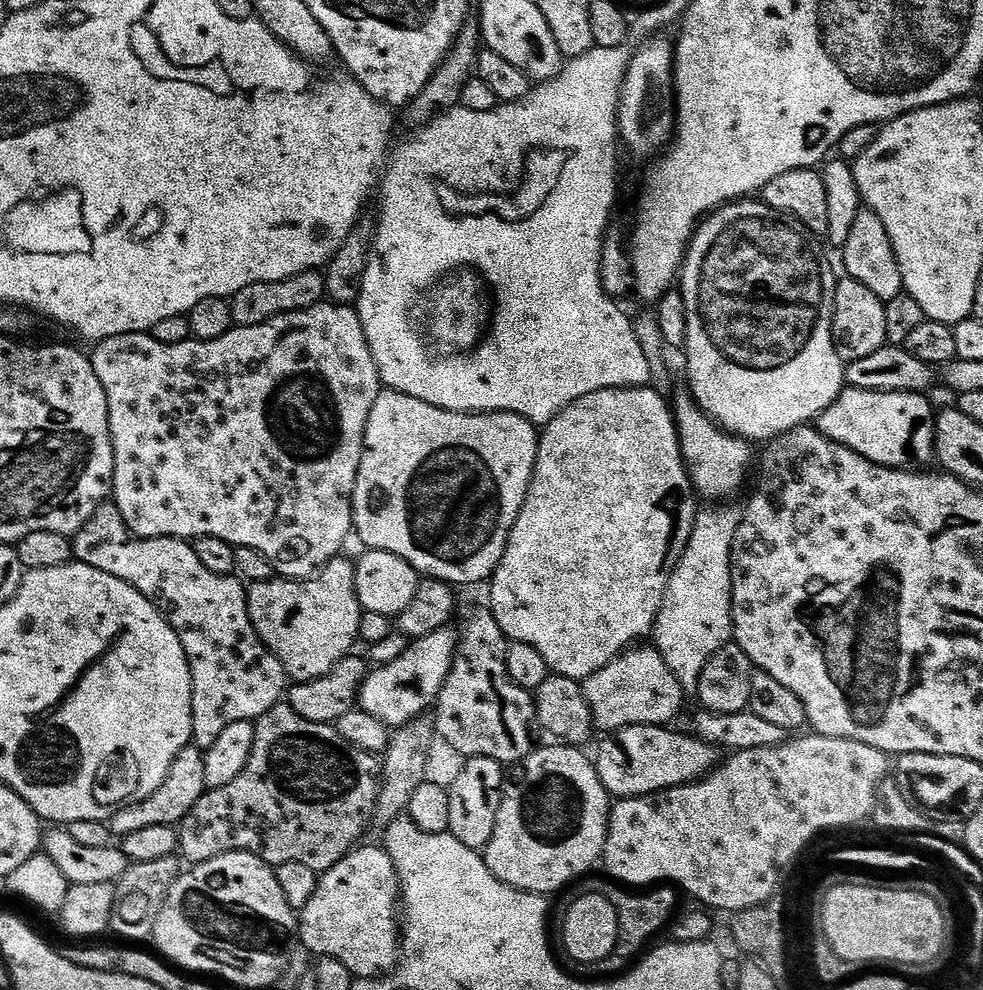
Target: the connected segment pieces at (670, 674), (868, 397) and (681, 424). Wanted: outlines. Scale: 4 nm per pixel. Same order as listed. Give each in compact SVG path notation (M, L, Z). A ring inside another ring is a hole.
M633 646L614 657L604 668L583 681L582 687L592 707L592 719L597 725L659 724L668 726L684 704L686 689L666 662L659 648Z
M845 386L836 401L818 417L820 433L845 444L858 454L887 468L904 468L913 465L928 466L932 451L937 451L937 413L923 392L915 390L885 390L859 386Z
M689 396L678 397L676 404L674 400L674 419L676 430L680 433L680 453L684 456L688 474L692 477L693 489L701 497L709 496L709 501L727 501L727 496L734 495L748 476L753 445L739 435L736 437L723 432L710 417L704 416L705 409Z

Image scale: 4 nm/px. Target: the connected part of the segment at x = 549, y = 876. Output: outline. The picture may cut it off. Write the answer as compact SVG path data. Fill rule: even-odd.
M552 743L556 744L549 748L533 747L531 754L507 773L492 840L483 853L488 869L499 880L524 892L553 894L559 888L566 887L571 880L590 871L595 860L597 863L603 857L604 843L608 837L610 793L596 773L593 757L579 752L576 749L579 747L571 743Z

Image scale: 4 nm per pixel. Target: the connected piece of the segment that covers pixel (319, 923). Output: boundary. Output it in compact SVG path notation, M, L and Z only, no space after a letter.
M365 846L357 847L355 850L343 856L332 868L320 876L318 886L314 890L314 898L310 898L310 902L306 902L306 906L302 909L298 916L298 940L305 944L310 951L316 952L317 957L322 956L336 956L340 960L344 960L353 969L359 970L364 974L376 974L381 970L395 969L398 963L398 957L402 952L402 928L398 923L398 905L401 903L402 897L400 895L400 878L396 873L396 863L393 862L392 856L383 847L364 848Z

